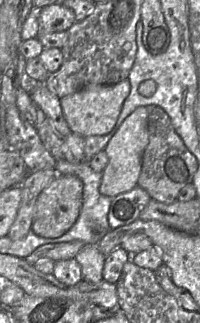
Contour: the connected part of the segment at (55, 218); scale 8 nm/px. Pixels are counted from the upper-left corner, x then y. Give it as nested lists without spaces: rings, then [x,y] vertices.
[[[57,174],[36,201],[31,231],[44,238],[65,234],[77,221],[83,204],[83,183],[70,174]]]

